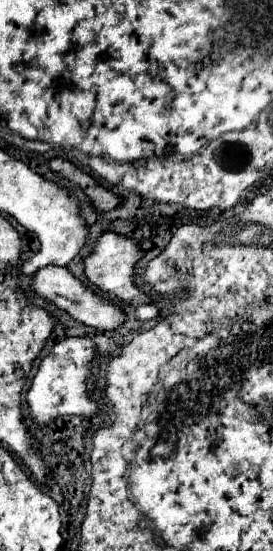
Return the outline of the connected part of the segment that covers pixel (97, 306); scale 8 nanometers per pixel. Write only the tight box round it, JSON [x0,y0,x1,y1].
[32,266,124,330]

